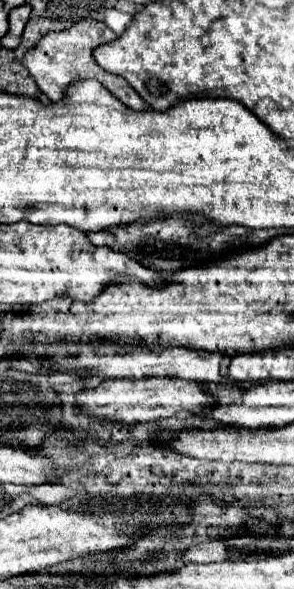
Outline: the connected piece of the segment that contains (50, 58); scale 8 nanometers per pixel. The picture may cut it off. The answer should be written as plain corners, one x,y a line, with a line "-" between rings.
82,20
76,26
62,30
62,32
48,32
44,36
44,40
40,40
30,54
24,56
24,66
28,68
28,72
34,76
38,88
52,100
58,102
64,98
66,88
76,82
76,80
88,80
94,78
98,80
108,92
112,92
122,104
126,104
132,110
146,110
144,100
136,94
136,90
120,76
114,76
110,72
106,72
104,68
100,68
92,56
94,48
98,48
100,44
108,44
114,42
118,36
104,24
98,20

